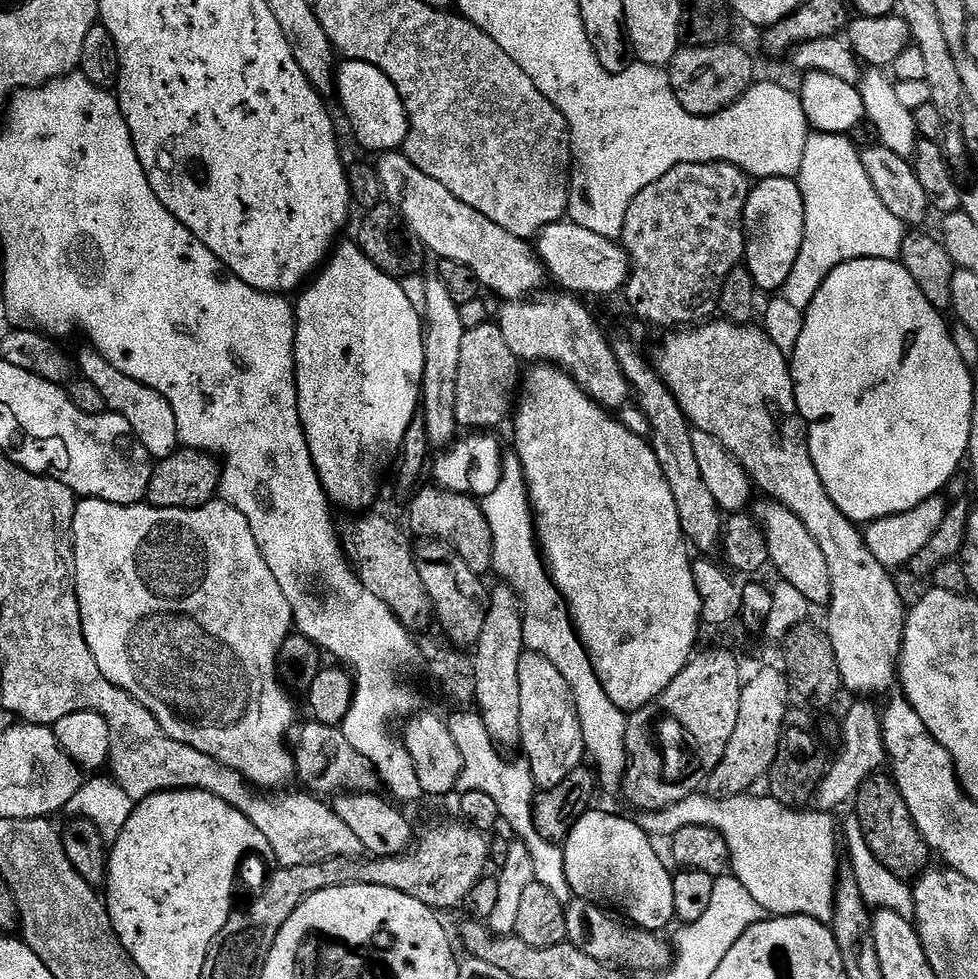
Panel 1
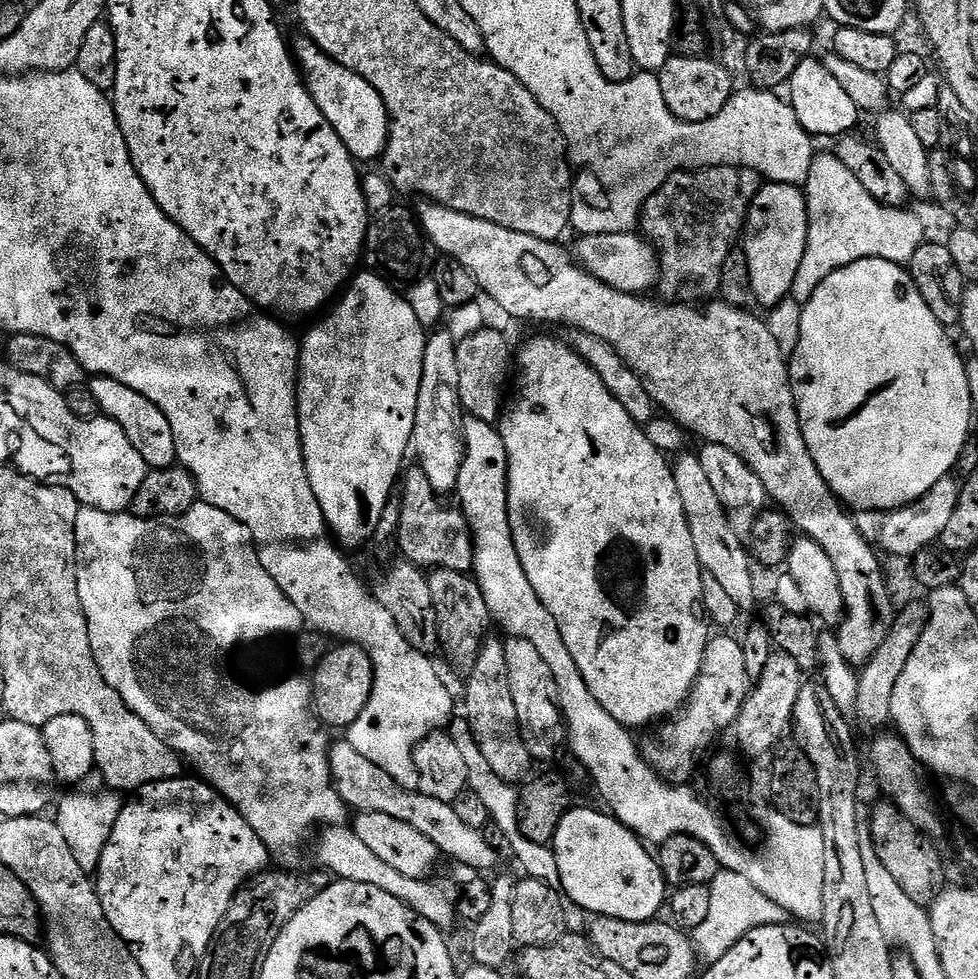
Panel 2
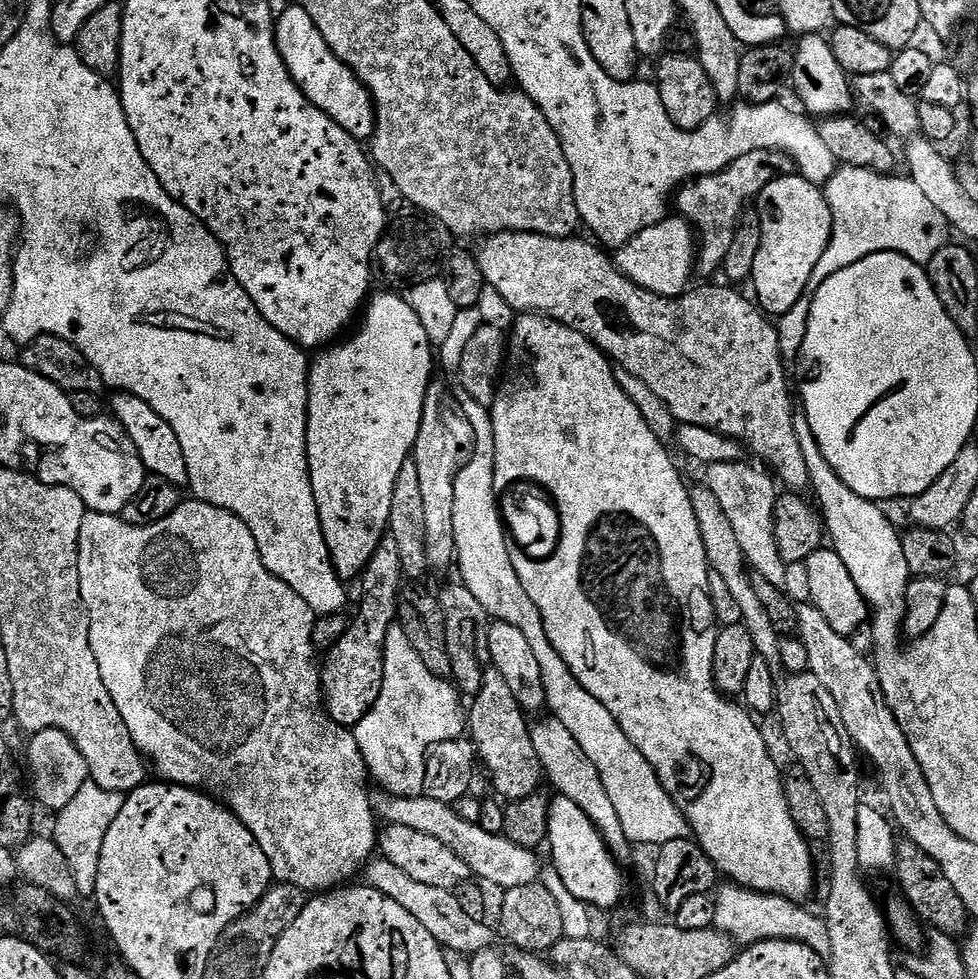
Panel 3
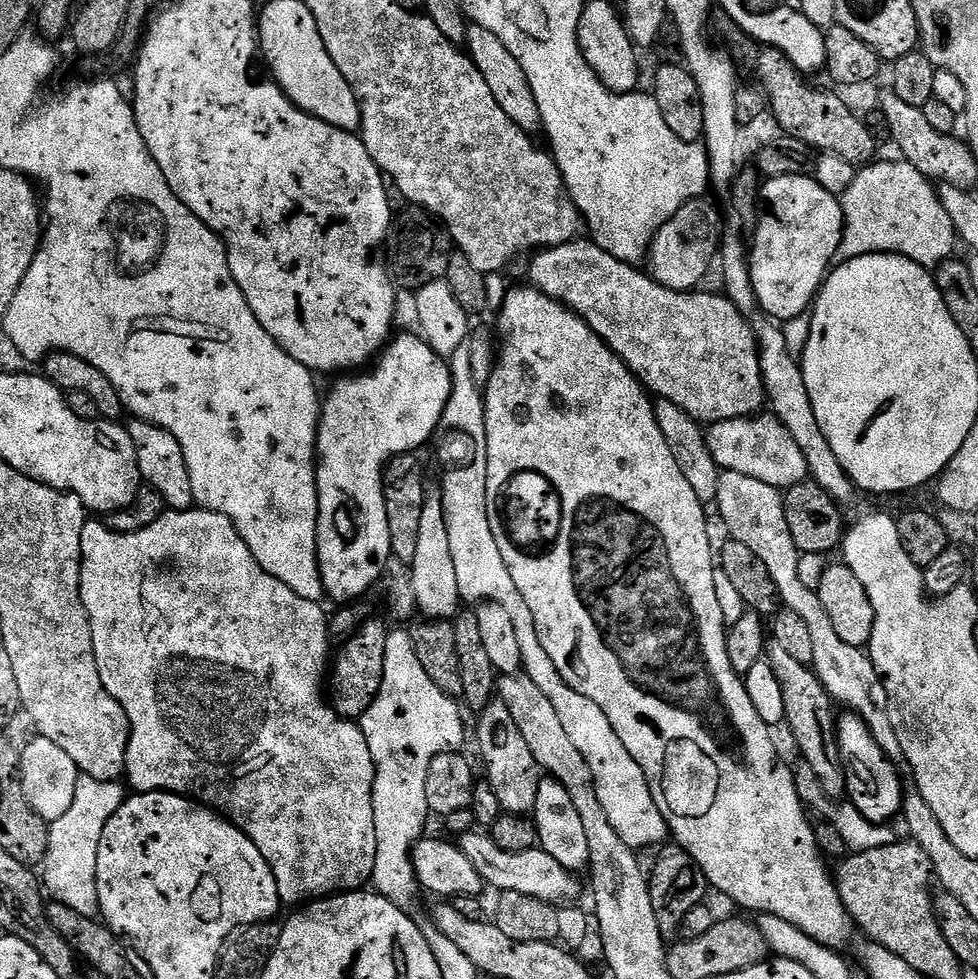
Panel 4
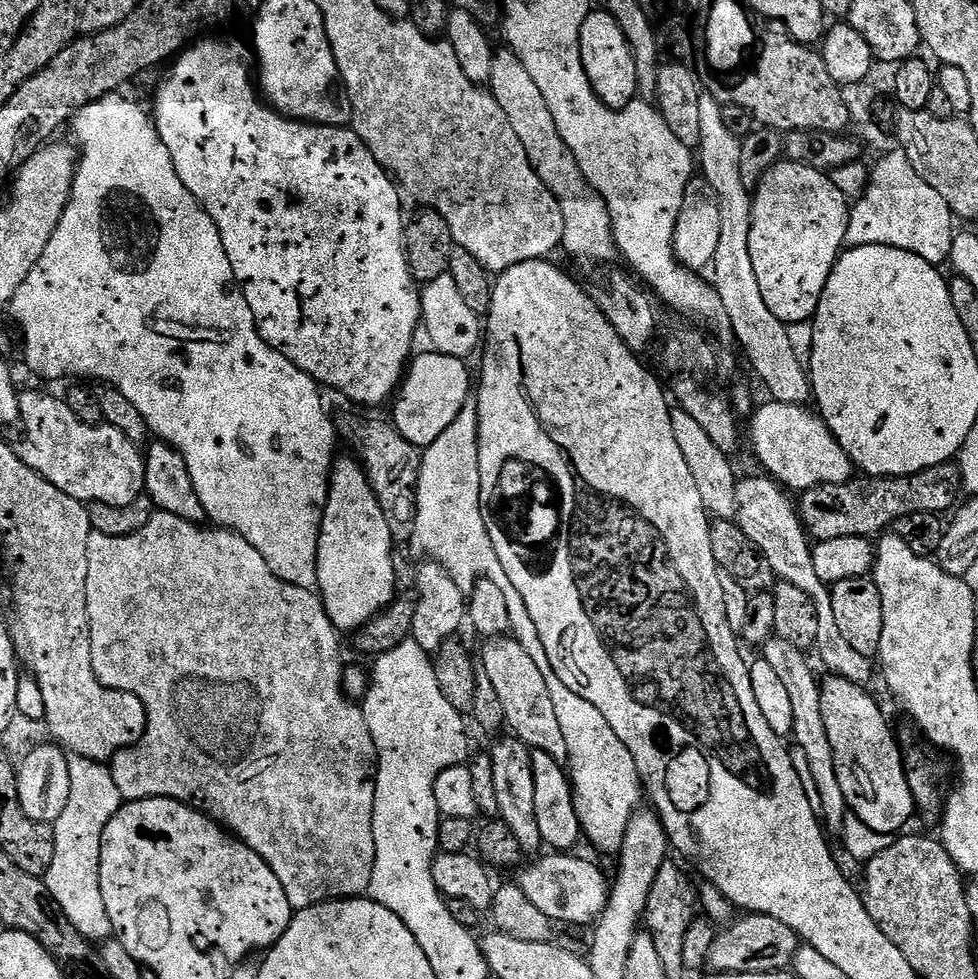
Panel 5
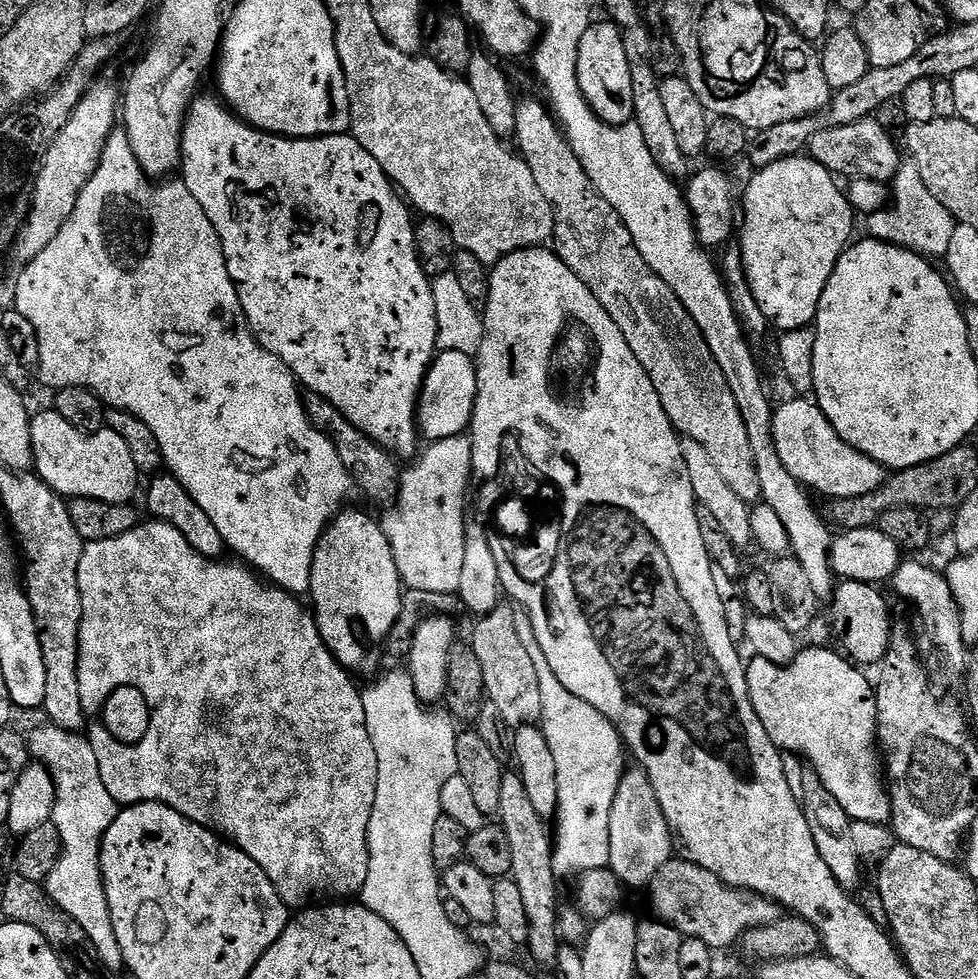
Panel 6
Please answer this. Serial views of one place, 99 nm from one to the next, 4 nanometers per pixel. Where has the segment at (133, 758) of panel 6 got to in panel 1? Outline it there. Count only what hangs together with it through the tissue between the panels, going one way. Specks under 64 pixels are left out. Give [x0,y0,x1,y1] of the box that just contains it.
[72,498,297,790]

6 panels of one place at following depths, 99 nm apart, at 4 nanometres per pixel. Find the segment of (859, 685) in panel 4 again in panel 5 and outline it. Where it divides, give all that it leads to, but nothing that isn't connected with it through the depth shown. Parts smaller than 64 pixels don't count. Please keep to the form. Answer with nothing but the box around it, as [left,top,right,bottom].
[737,474,873,686]

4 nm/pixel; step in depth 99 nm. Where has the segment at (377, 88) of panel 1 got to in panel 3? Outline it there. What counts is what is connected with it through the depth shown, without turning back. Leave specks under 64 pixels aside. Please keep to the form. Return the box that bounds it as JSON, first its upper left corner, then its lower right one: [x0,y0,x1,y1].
[275,6,376,142]

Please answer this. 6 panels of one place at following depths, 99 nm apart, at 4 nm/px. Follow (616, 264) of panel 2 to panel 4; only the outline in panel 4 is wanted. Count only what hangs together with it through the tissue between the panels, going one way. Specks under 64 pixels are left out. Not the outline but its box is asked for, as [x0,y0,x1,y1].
[646,198,722,292]

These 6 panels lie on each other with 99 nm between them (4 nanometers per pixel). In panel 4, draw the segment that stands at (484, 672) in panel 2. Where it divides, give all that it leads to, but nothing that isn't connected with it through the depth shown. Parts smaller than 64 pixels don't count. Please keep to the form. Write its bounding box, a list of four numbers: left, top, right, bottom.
[476,698,542,814]

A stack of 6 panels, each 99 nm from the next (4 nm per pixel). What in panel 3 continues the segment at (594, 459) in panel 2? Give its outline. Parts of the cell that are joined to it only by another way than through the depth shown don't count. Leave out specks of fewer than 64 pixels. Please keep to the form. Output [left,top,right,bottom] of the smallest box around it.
[490,314,816,902]

